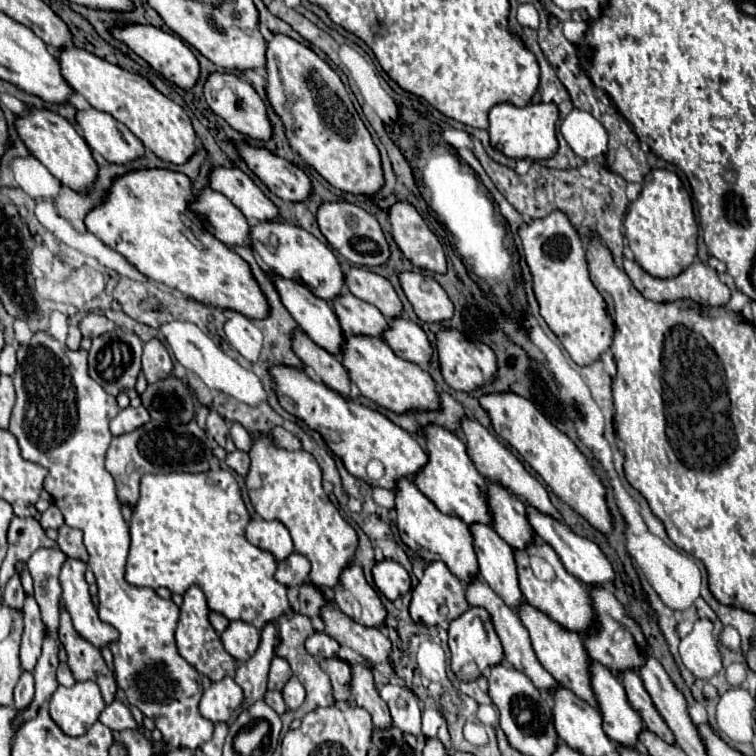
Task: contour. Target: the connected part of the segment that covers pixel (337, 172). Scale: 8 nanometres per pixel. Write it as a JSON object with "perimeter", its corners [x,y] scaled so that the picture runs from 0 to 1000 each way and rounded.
{"perimeter":[[[362,46],[352,67],[352,97],[357,139],[376,160],[386,197],[439,247],[466,258],[500,255],[508,247],[503,200],[444,94],[410,62],[378,46]]]}

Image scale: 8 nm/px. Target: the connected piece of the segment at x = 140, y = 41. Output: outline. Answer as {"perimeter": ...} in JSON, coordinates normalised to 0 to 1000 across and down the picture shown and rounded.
{"perimeter":[[[164,33],[148,41],[153,52],[159,52],[161,57],[167,57],[177,70],[183,70],[190,81],[196,81],[212,99],[217,99],[225,110],[230,110],[233,115],[241,115],[246,120],[251,120],[262,104],[265,104],[265,83],[257,75],[257,70],[251,67],[251,62],[233,46],[225,46],[214,38],[198,36],[198,33]]]}

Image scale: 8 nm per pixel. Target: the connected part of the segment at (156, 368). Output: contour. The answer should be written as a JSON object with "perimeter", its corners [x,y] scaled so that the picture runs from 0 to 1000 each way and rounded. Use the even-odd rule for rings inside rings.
{"perimeter":[[[198,448],[190,454],[188,467],[188,491],[193,496],[196,507],[204,507],[206,501],[217,501],[217,496],[225,496],[230,488],[222,462],[212,448]]]}

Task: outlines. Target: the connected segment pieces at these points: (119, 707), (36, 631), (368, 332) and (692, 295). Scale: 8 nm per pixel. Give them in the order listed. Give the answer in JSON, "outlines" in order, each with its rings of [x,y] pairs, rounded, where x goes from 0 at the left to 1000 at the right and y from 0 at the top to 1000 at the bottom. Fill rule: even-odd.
{"outlines":[[[[156,925],[135,940],[132,956],[138,956],[148,970],[159,970],[164,964],[180,964],[180,954],[177,954],[172,938]]],[[[34,790],[29,808],[32,808],[32,843],[26,856],[26,877],[32,888],[42,890],[56,858],[58,824],[53,819],[53,806],[48,803],[45,790]]],[[[455,385],[447,396],[439,398],[442,411],[450,422],[452,435],[460,443],[484,443],[484,446],[505,446],[513,435],[513,425],[497,406],[476,398],[463,385]]],[[[825,343],[825,358],[828,364],[836,369],[839,380],[860,398],[894,398],[894,396],[902,396],[902,393],[910,393],[910,396],[918,396],[923,401],[931,401],[931,403],[960,403],[963,401],[963,380],[952,372],[950,361],[939,353],[939,351],[931,351],[929,345],[918,345],[907,358],[902,358],[899,364],[894,366],[886,366],[886,369],[870,369],[870,366],[862,366],[857,364],[841,345],[831,345]]]]}

